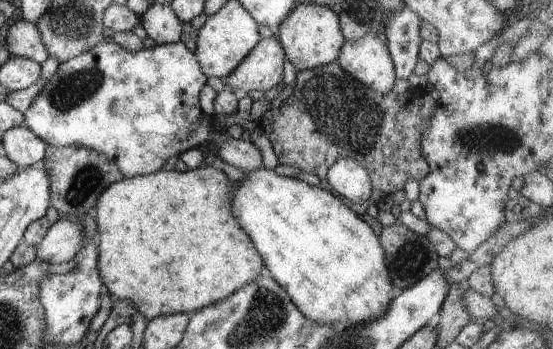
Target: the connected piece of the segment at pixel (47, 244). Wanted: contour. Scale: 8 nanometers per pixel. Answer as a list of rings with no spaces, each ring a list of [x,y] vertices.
[[[59,217],[41,242],[37,243],[35,260],[45,261],[49,265],[69,262],[75,258],[83,243],[85,243],[85,233],[78,219]]]

